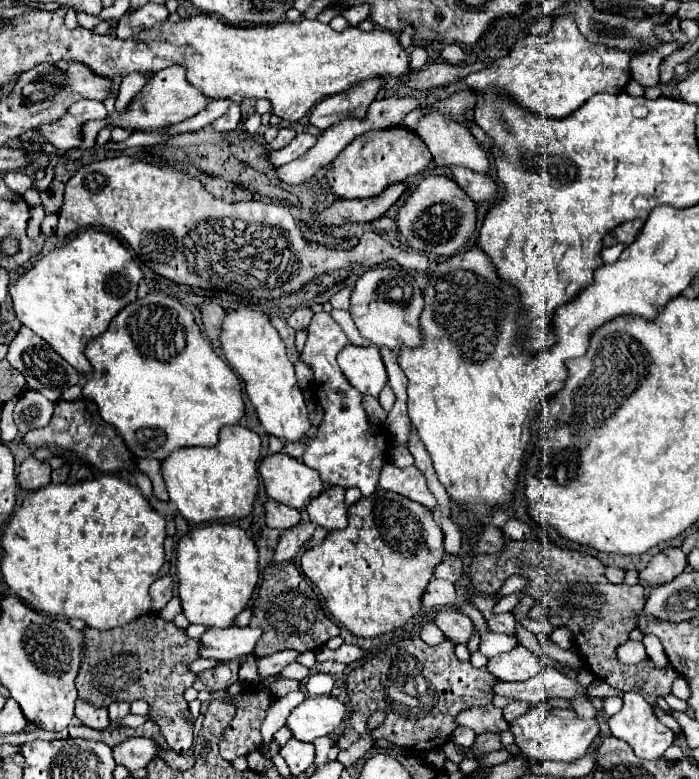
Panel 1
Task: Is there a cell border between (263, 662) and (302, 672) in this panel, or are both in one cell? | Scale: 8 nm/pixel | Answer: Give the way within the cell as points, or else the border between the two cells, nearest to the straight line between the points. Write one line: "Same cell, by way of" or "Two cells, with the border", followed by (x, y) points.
Two cells, with the border (279, 675), (282, 672), (282, 669), (284, 669), (284, 667), (287, 667), (288, 665), (290, 665), (290, 663), (298, 662)

